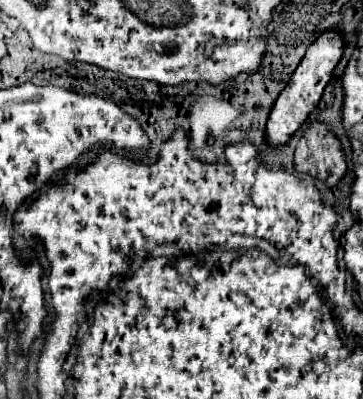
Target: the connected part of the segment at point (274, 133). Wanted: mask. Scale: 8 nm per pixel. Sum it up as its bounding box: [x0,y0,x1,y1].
[266,30,344,146]

